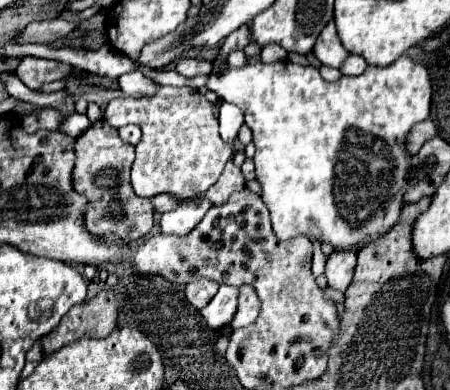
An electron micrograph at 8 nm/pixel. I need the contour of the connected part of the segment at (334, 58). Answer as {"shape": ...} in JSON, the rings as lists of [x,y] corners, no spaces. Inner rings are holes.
{"shape":[[[333,20],[321,30],[313,52],[321,64],[327,64],[333,68],[339,68],[343,64],[343,60],[349,56],[349,52],[343,48],[343,44],[337,36],[337,28],[335,28]]]}

